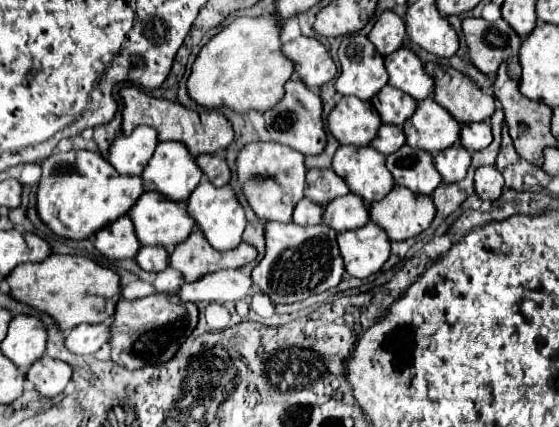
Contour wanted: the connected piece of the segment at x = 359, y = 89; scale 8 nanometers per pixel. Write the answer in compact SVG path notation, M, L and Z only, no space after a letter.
M353 33L343 37L339 47L339 63L341 75L335 81L335 89L341 95L353 95L361 101L369 101L387 85L383 57L365 35Z

